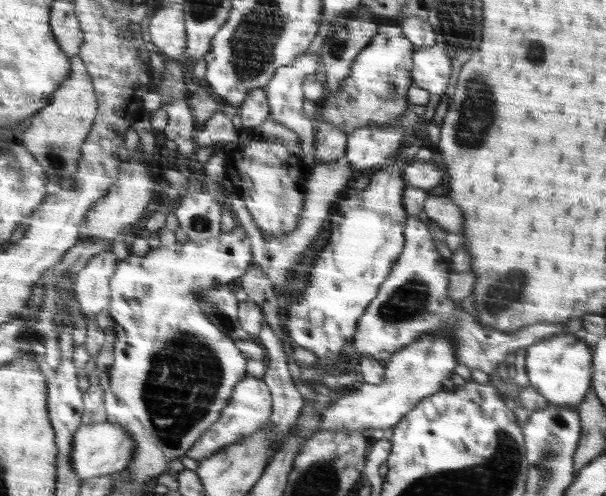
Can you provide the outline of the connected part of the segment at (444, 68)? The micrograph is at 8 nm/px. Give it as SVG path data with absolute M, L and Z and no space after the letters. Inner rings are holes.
M440 46L420 47L414 52L413 80L418 88L445 94L451 74L451 59Z

